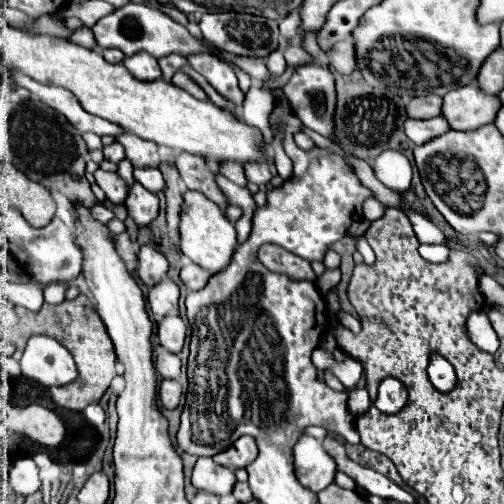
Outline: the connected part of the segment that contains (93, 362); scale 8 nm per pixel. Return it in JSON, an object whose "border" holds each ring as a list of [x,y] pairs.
{"border":[[[80,294],[74,300],[70,300],[70,302],[64,300],[62,304],[56,304],[56,306],[44,304],[38,314],[18,306],[16,315],[18,324],[11,329],[11,341],[17,349],[24,350],[30,337],[44,334],[44,336],[56,338],[64,348],[68,348],[68,352],[76,360],[78,374],[80,374],[78,382],[72,382],[70,386],[48,388],[53,402],[59,407],[68,408],[74,412],[82,412],[88,404],[98,402],[114,378],[116,352],[114,352],[114,344],[108,336],[108,330],[94,308],[94,302],[88,296]]]}

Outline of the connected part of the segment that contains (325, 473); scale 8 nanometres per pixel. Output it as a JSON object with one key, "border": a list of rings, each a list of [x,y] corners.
{"border":[[[302,436],[294,446],[294,454],[296,454],[294,468],[302,486],[310,488],[312,492],[320,492],[334,482],[336,462],[322,448],[320,440],[312,436]]]}

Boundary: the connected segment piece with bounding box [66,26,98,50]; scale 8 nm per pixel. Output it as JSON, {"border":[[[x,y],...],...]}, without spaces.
{"border":[[[86,26],[74,30],[66,40],[72,42],[72,44],[78,44],[78,46],[86,46],[86,48],[90,48],[90,50],[98,50],[98,44],[96,44],[96,40],[94,40],[92,30],[86,28]]]}

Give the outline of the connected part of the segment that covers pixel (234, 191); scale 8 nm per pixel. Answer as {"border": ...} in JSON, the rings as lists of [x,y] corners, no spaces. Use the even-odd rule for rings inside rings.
{"border":[[[216,172],[216,184],[218,188],[222,190],[222,194],[226,196],[228,204],[234,204],[234,206],[240,206],[242,212],[244,212],[244,226],[236,226],[236,232],[238,232],[238,244],[242,244],[248,234],[250,234],[250,228],[252,228],[252,216],[256,212],[256,202],[250,194],[248,188],[240,188],[236,186],[234,182],[230,182],[228,178],[224,178],[220,172]]]}

